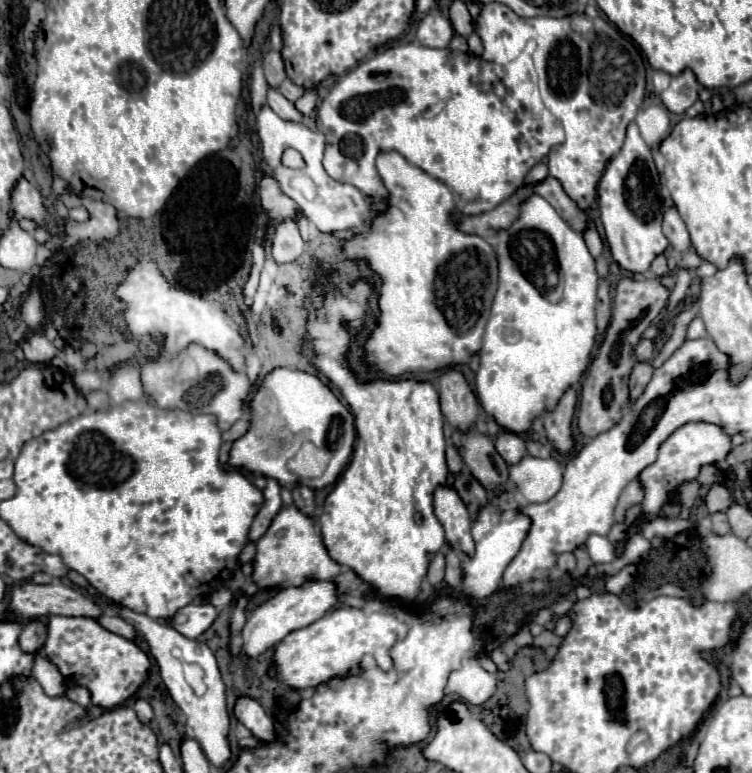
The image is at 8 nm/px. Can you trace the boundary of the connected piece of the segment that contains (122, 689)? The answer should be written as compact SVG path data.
M53 615L49 617L47 629L43 653L49 657L49 661L57 665L57 669L67 681L79 683L91 691L93 705L105 709L117 707L125 703L145 681L149 671L149 657L145 655L145 651L137 647L133 641L103 629L95 619Z

